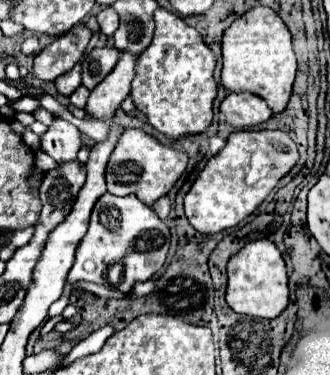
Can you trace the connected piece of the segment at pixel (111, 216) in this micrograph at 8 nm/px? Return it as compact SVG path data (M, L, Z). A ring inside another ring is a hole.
M105 192L93 206L89 230L77 246L75 264L73 264L73 268L67 276L63 294L59 300L50 306L46 320L60 315L70 303L71 284L77 282L77 280L97 282L97 284L121 290L125 294L133 288L133 284L149 280L163 266L163 262L167 258L169 236L171 234L169 234L169 228L165 226L165 222L149 206L145 206L141 200L137 200L137 196L129 194L129 196L121 198L121 196ZM133 252L139 254L139 260L123 260L125 256L129 256ZM113 264L123 266L121 280L115 286L111 286L109 280L107 280L107 270Z

